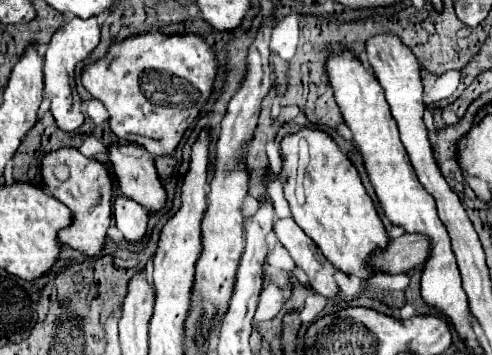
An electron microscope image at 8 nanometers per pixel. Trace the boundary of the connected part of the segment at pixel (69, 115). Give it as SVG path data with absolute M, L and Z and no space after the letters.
M72 18L60 30L56 30L56 34L48 44L46 60L44 60L44 98L50 100L50 112L58 128L64 132L74 132L84 122L82 100L74 100L74 76L76 76L76 66L90 56L90 52L98 46L98 42L100 42L100 28L96 18L88 18L88 20Z

